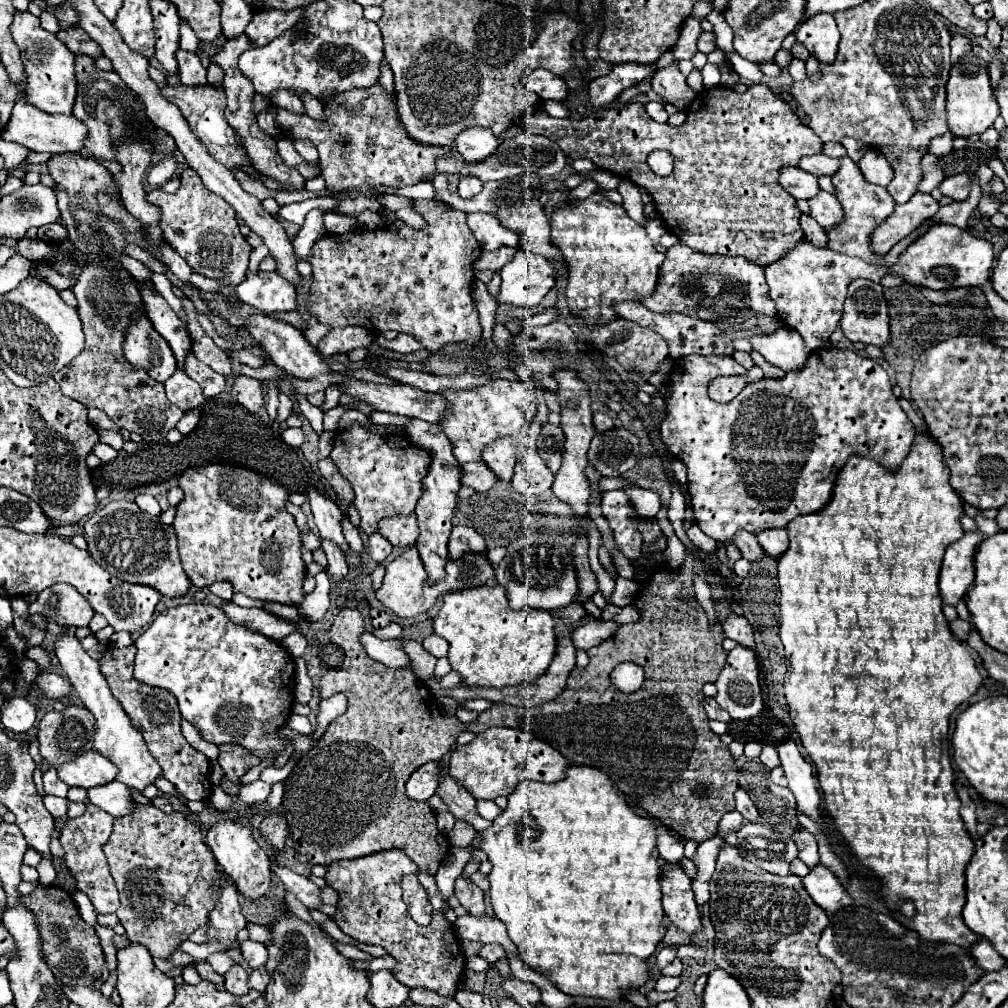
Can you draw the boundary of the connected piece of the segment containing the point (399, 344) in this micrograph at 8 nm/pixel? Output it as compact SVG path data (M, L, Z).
M400 332L398 338L392 340L392 342L388 342L380 336L380 338L376 338L376 344L384 346L388 350L394 350L394 352L402 352L402 354L410 354L410 352L420 350L420 342L412 334L404 334L404 332Z

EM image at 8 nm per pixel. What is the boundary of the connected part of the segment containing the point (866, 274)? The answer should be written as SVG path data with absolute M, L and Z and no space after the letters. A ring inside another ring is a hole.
M808 238L800 240L790 254L765 268L765 280L770 288L768 296L776 304L776 314L780 316L780 320L792 320L790 326L798 330L804 344L812 350L822 348L838 326L846 286L854 278L868 278L872 282L880 282L884 274L884 266L870 266L860 258L850 258L846 254L816 246Z

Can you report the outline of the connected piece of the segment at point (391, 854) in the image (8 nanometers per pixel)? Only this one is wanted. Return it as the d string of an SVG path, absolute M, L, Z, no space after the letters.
M384 850L372 856L332 862L328 866L326 882L342 896L338 904L340 912L334 916L334 922L342 928L342 932L358 942L384 946L386 952L398 960L398 968L392 972L402 984L410 988L428 988L442 996L454 996L466 956L462 954L462 946L452 930L452 924L442 916L442 910L448 908L448 904L442 900L434 876L420 874L418 878L434 908L432 922L428 926L420 926L408 914L402 900L402 878L406 874L416 874L416 864L412 864L402 850Z

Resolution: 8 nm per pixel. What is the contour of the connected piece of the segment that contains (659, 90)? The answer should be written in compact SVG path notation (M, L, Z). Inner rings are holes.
M670 64L662 70L658 70L650 82L652 82L652 90L666 104L672 104L672 102L678 102L678 100L692 102L694 96L696 96L696 92L686 84L686 78L678 72L676 64Z

